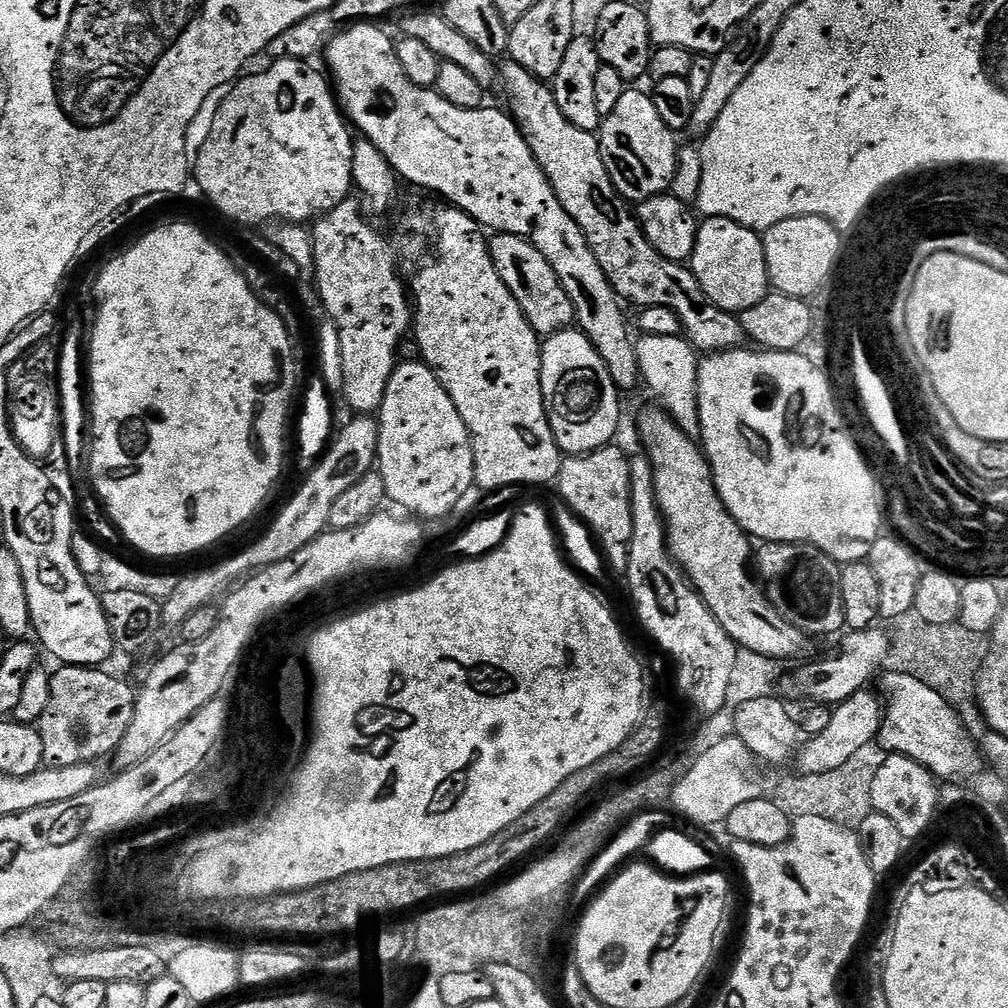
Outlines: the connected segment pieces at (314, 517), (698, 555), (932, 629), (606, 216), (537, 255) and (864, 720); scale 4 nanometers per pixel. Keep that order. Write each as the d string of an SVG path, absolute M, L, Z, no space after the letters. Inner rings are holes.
M358 414L352 419L354 420L350 421L341 432L339 429L335 433L324 455L313 467L317 468L305 478L304 485L289 498L288 505L273 518L272 525L245 552L222 561L217 568L208 568L205 572L196 572L193 576L186 577L180 585L176 584L167 593L162 604L162 620L165 625L183 624L186 618L190 618L190 614L219 601L233 585L243 581L249 574L269 568L271 564L277 564L298 554L298 550L302 550L307 544L324 535L328 528L330 506L334 506L334 501L341 494L346 494L346 490L350 490L354 482L362 482L362 478L366 478L366 474L377 467L379 423L368 414Z
M655 411L641 414L640 440L652 463L656 497L668 530L668 550L673 560L739 647L768 657L772 662L802 655L806 643L804 632L790 626L774 610L763 587L754 579L750 571L753 541L722 502L703 447L687 436L667 412Z
M919 618L913 619L913 624L908 623L901 623L897 627L901 628L896 633L891 633L887 667L891 671L908 674L926 682L930 690L938 690L938 694L942 694L942 698L946 698L946 702L955 707L957 716L965 725L979 725L982 717L976 701L976 677L988 656L989 641L981 633L961 628L959 623L930 626L930 622L922 622ZM952 660L956 660L956 664L964 664L964 668L960 668L960 676L964 676L964 680L956 680L956 676L948 680L948 676L944 676Z
M511 58L503 61L502 67L499 69L498 76L502 81L502 88L504 84L504 92L512 99L512 108L510 107L511 115L514 117L517 124L520 126L520 132L526 138L526 142L530 146L530 150L534 154L534 158L538 162L538 166L544 171L544 176L550 182L550 186L554 190L554 194L558 198L558 202L562 202L562 210L566 210L566 214L570 214L570 218L574 218L574 222L578 226L578 230L582 230L582 234L586 238L586 242L590 246L590 250L594 250L594 258L598 258L598 266L602 266L602 274L606 274L606 278L610 282L612 289L616 291L616 295L620 297L621 301L632 304L637 304L637 309L643 310L645 308L653 308L654 306L666 306L666 310L674 310L674 314L678 314L680 319L680 326L683 335L686 337L689 344L693 348L699 350L704 354L715 354L717 352L730 352L745 343L746 337L739 319L731 312L723 312L718 306L714 306L706 298L706 294L702 290L702 286L698 286L698 278L694 278L691 267L684 264L675 264L672 260L662 258L662 254L658 254L658 250L654 250L654 246L650 246L650 242L646 238L646 234L642 234L640 223L636 220L636 213L630 207L629 201L625 200L619 192L616 191L614 182L610 178L610 174L606 170L606 162L602 162L602 150L600 149L600 137L597 133L587 132L586 130L578 130L578 126L574 126L574 122L569 122L566 119L566 114L562 114L562 109L558 107L558 98L554 98L552 93L551 83L539 80L534 74L530 74L530 70L526 70L518 62L514 62Z
M496 234L491 237L490 247L498 274L502 282L506 282L506 290L514 294L526 322L530 322L537 336L541 338L553 336L555 332L565 331L575 321L576 311L566 290L562 290L558 274L554 274L550 262L542 258L542 254L531 242L523 240L520 236Z
M865 690L854 694L846 702L835 705L830 726L826 726L822 734L807 737L798 749L798 761L800 760L801 768L799 771L803 775L826 775L828 771L838 770L855 753L879 737L882 700L879 695L877 696L872 693L872 690Z

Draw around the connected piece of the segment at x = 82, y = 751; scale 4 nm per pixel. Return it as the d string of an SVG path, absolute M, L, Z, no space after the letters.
M60 666L57 667L57 669L57 672L53 671L51 673L52 685L50 686L50 702L46 706L46 714L42 714L42 718L40 719L40 723L38 725L40 729L40 737L42 738L42 754L44 755L45 765L47 765L49 768L65 768L66 766L78 766L79 764L96 764L97 762L100 762L100 759L102 759L103 756L111 757L113 753L115 753L116 747L122 742L122 738L126 734L126 730L130 730L130 718L134 714L134 706L136 705L136 692L134 691L134 688L131 688L131 686L128 685L126 681L119 680L118 677L111 676L110 673L104 672L108 670L101 670L96 666Z

